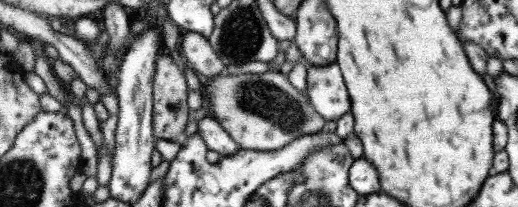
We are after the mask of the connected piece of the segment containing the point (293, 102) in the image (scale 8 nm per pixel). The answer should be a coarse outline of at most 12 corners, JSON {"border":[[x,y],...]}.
{"border":[[285,72],[212,76],[203,102],[241,151],[324,119]]}

